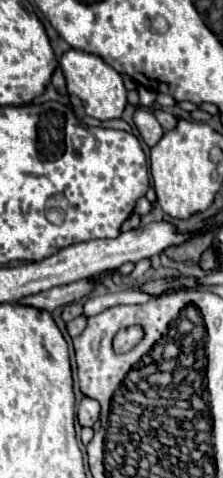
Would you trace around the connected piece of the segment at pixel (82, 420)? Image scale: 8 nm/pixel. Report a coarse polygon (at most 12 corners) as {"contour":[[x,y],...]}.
{"contour":[[83,398],[77,408],[81,426],[93,426],[99,418],[99,404]]}

